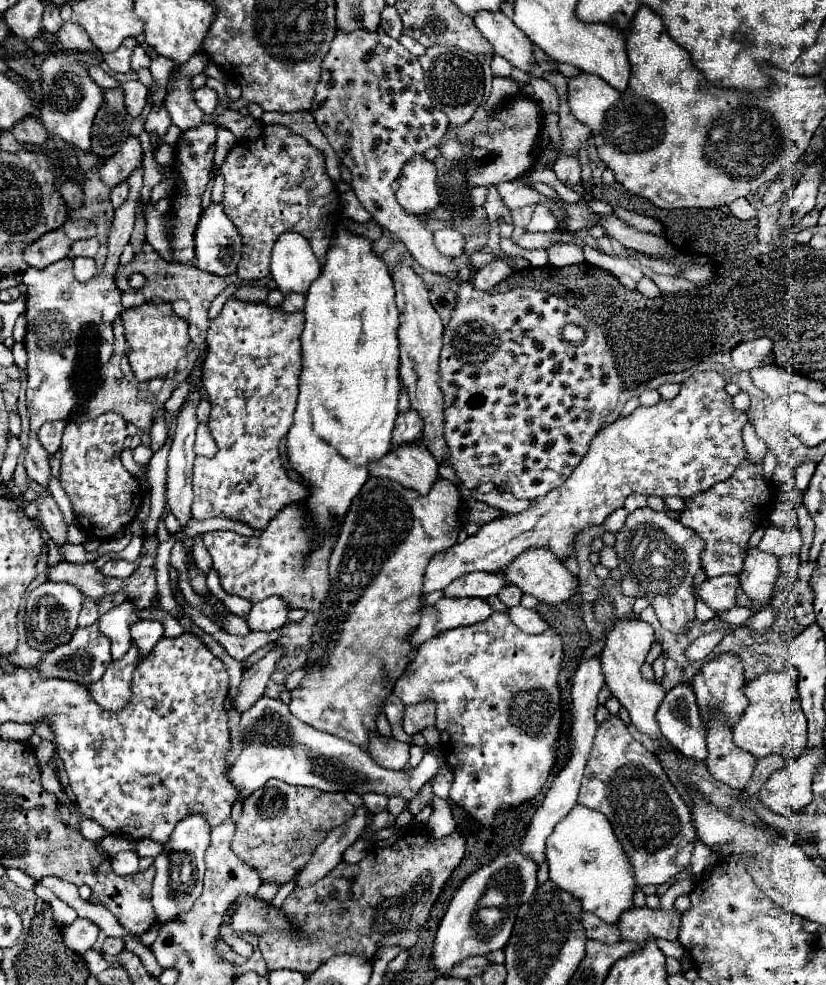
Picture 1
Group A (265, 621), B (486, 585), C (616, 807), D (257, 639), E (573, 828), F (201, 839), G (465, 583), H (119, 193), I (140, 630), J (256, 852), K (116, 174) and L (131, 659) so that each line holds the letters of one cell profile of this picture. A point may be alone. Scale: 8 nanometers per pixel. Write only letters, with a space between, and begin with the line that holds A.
A
B G
C
D
E
F
H
I
J
K
L

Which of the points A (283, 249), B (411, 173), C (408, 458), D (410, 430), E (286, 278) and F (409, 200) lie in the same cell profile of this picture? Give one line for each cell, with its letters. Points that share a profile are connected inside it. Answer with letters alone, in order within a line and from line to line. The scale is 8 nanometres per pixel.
A E
B F
C
D

